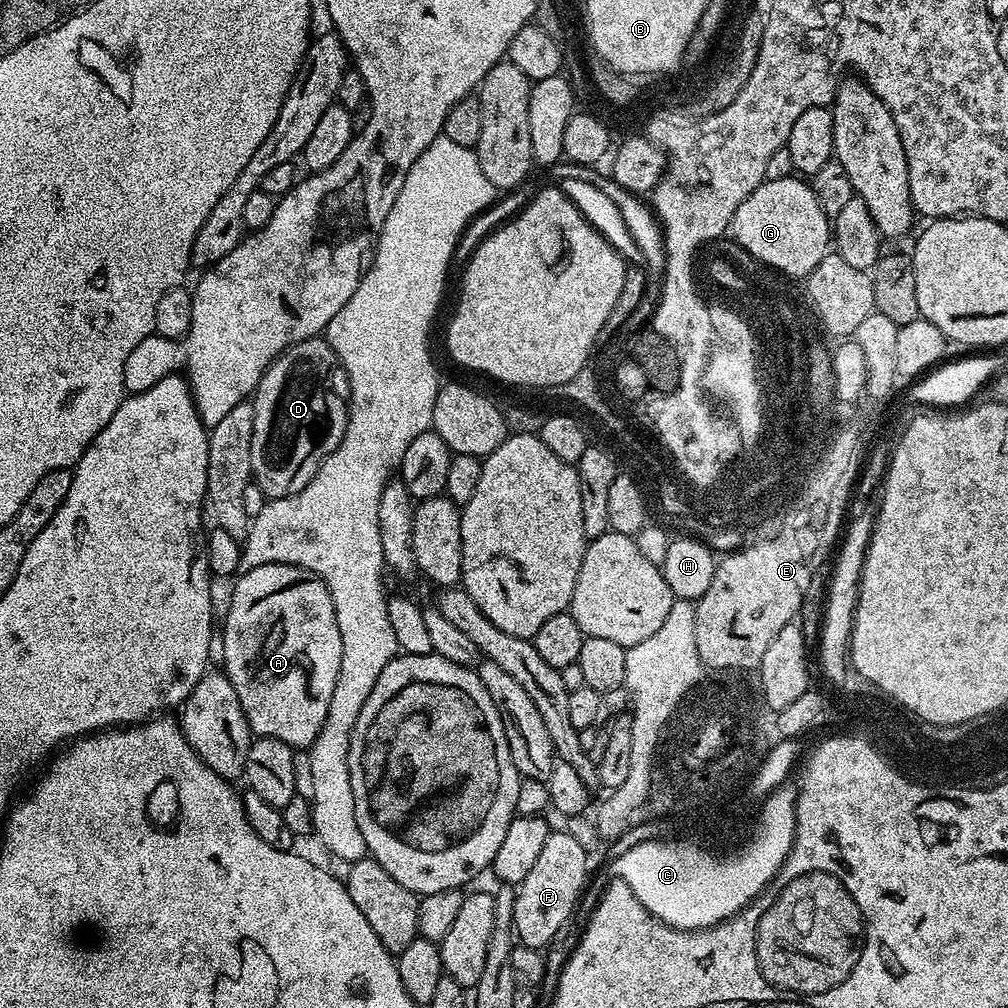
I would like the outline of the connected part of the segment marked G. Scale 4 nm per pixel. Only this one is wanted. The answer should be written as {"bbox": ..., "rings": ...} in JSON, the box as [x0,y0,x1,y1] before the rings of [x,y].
{"bbox":[730,175,830,277],"rings":[[[795,175],[765,180],[738,206],[730,236],[754,259],[777,273],[807,277],[830,248],[830,218],[818,206],[811,187]]]}

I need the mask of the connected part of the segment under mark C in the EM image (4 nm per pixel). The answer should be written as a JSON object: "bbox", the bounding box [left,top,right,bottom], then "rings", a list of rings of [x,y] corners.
{"bbox":[612,782,796,930],"rings":[[[785,782],[779,788],[774,789],[758,808],[758,813],[763,817],[763,825],[755,833],[755,839],[752,844],[744,848],[732,859],[712,859],[712,856],[704,855],[704,852],[697,851],[694,847],[684,847],[684,844],[674,844],[670,838],[663,840],[644,840],[641,844],[636,844],[633,848],[628,848],[612,864],[612,876],[618,880],[624,880],[630,890],[646,906],[650,915],[656,916],[664,923],[672,925],[674,928],[683,928],[685,930],[695,930],[697,928],[711,928],[713,924],[718,924],[722,920],[736,912],[741,912],[748,903],[758,896],[763,889],[760,884],[766,886],[765,880],[760,880],[760,872],[764,868],[775,868],[779,870],[776,864],[782,866],[783,862],[780,856],[787,858],[784,848],[789,851],[792,849],[788,845],[788,832],[796,835],[796,793],[795,787],[791,788],[791,783]]]}

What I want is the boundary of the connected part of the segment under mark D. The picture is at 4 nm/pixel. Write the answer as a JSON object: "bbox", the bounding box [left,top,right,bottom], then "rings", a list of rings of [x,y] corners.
{"bbox":[250,336,348,500],"rings":[[[311,336],[309,340],[292,344],[284,353],[277,356],[275,362],[264,371],[264,377],[258,382],[255,393],[250,400],[253,408],[253,438],[250,442],[250,458],[252,459],[252,480],[262,489],[268,500],[277,500],[283,496],[298,494],[298,490],[302,490],[302,486],[306,486],[306,482],[310,482],[310,478],[314,478],[321,462],[342,442],[344,431],[348,425],[348,405],[345,397],[341,393],[339,396],[335,386],[332,385],[332,367],[335,369],[337,364],[336,355],[331,346],[328,345],[327,339]]]}

